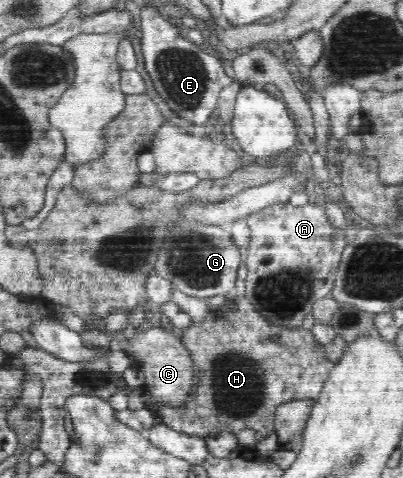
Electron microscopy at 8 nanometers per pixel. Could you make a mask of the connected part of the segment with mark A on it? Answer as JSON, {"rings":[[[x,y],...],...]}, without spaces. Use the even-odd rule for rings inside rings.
{"rings":[[[311,201],[305,209],[282,202],[245,217],[251,230],[250,243],[243,249],[243,266],[248,270],[245,296],[261,316],[278,327],[301,328],[315,303],[333,292],[343,251],[351,240],[345,231],[331,225],[323,210],[321,205],[311,205]]]}

